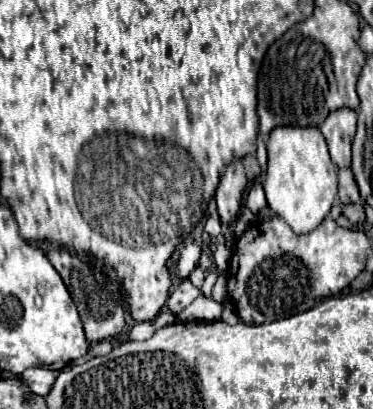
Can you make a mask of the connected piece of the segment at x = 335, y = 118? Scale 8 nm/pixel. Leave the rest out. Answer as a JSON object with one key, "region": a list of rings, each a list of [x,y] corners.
{"region":[[[341,108],[335,112],[329,112],[325,122],[319,126],[323,132],[331,160],[339,166],[351,166],[351,142],[355,136],[355,124],[357,124],[357,114],[351,108]]]}

